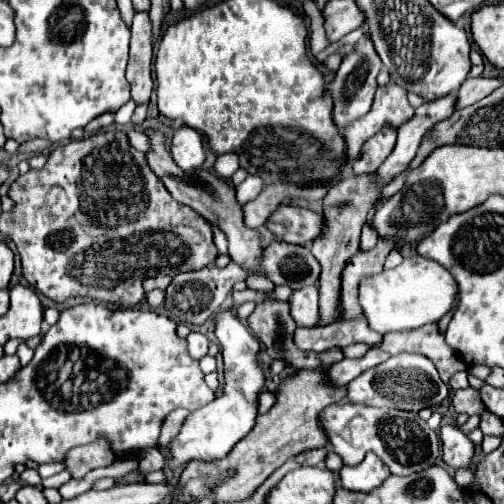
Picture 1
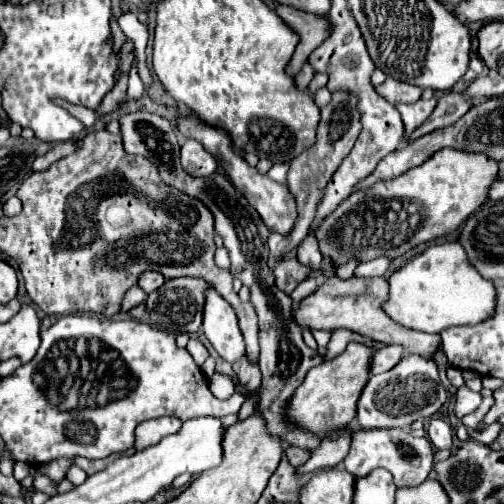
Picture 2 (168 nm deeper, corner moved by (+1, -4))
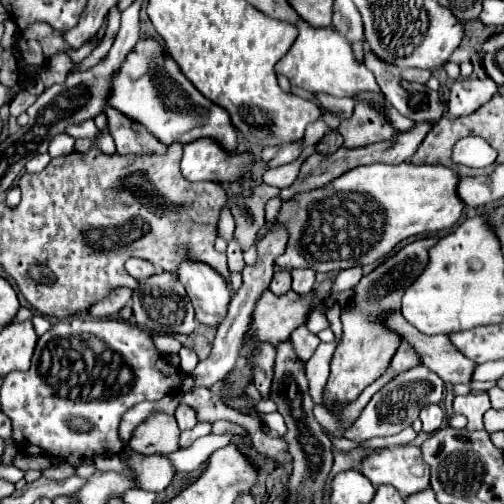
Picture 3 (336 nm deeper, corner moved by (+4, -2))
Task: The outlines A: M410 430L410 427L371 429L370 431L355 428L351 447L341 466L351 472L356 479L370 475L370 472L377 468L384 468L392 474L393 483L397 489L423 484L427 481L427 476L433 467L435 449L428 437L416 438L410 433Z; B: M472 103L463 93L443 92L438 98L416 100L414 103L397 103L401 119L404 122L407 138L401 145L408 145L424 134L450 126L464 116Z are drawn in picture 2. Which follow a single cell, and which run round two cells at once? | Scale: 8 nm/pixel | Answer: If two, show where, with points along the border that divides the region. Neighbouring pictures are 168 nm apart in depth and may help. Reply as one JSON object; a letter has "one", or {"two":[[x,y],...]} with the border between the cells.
{"A":"one","B":{"two":[[438,98],[435,107],[428,117],[407,136]]}}

